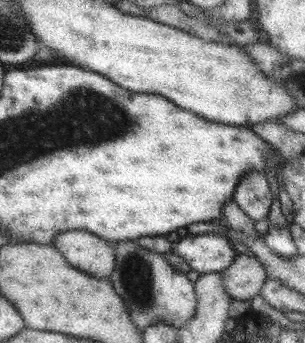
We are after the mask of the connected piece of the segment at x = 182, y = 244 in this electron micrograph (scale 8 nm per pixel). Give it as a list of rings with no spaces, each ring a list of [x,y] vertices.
[[[188,233],[185,238],[180,238],[178,242],[173,242],[171,252],[184,259],[190,269],[196,270],[198,273],[224,272],[228,266],[232,265],[234,258],[238,258],[238,254],[232,248],[233,242],[228,238],[219,234],[197,234]]]

